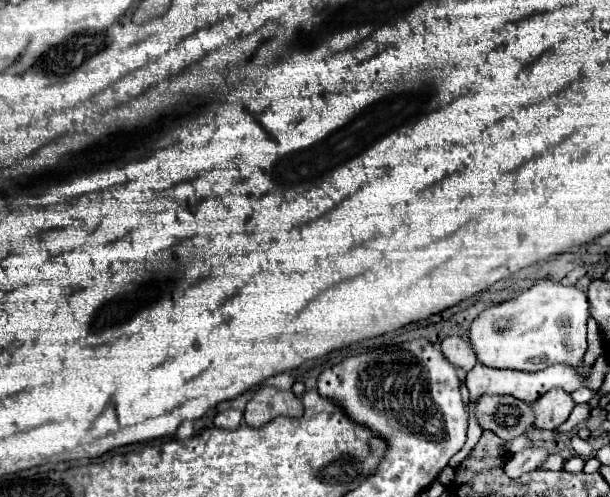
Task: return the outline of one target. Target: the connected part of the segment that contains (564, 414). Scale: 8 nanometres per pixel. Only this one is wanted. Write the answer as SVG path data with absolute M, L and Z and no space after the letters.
M552 388L548 394L542 394L532 408L536 410L538 428L556 430L568 420L574 408L574 400L572 400L572 394L568 394L566 390Z

